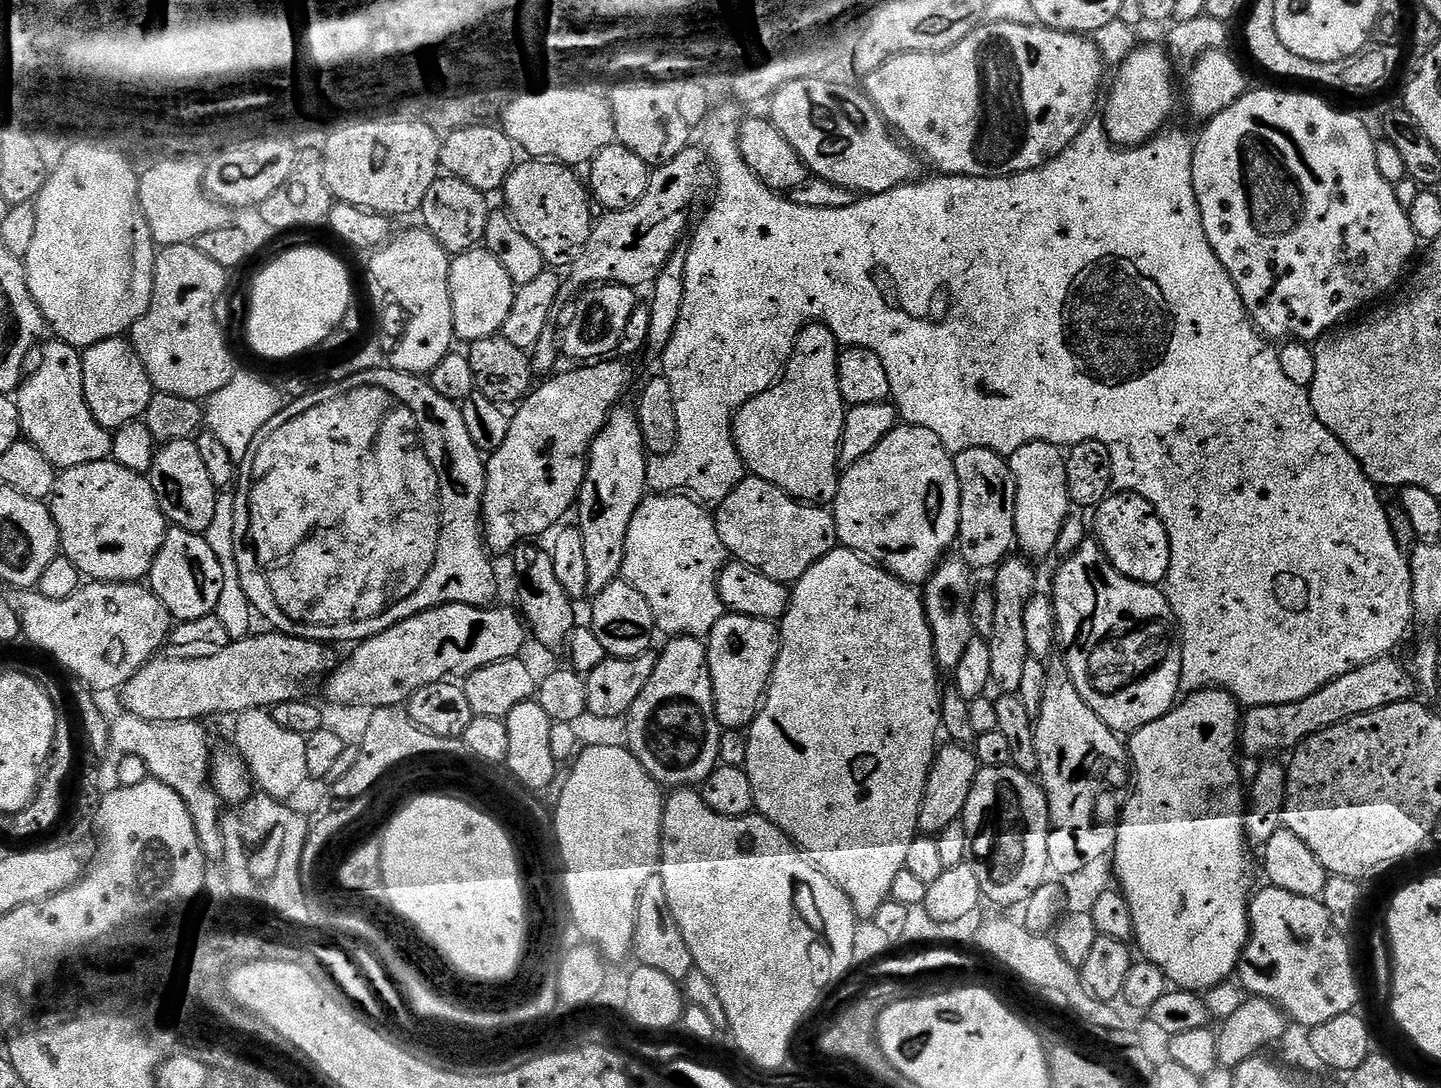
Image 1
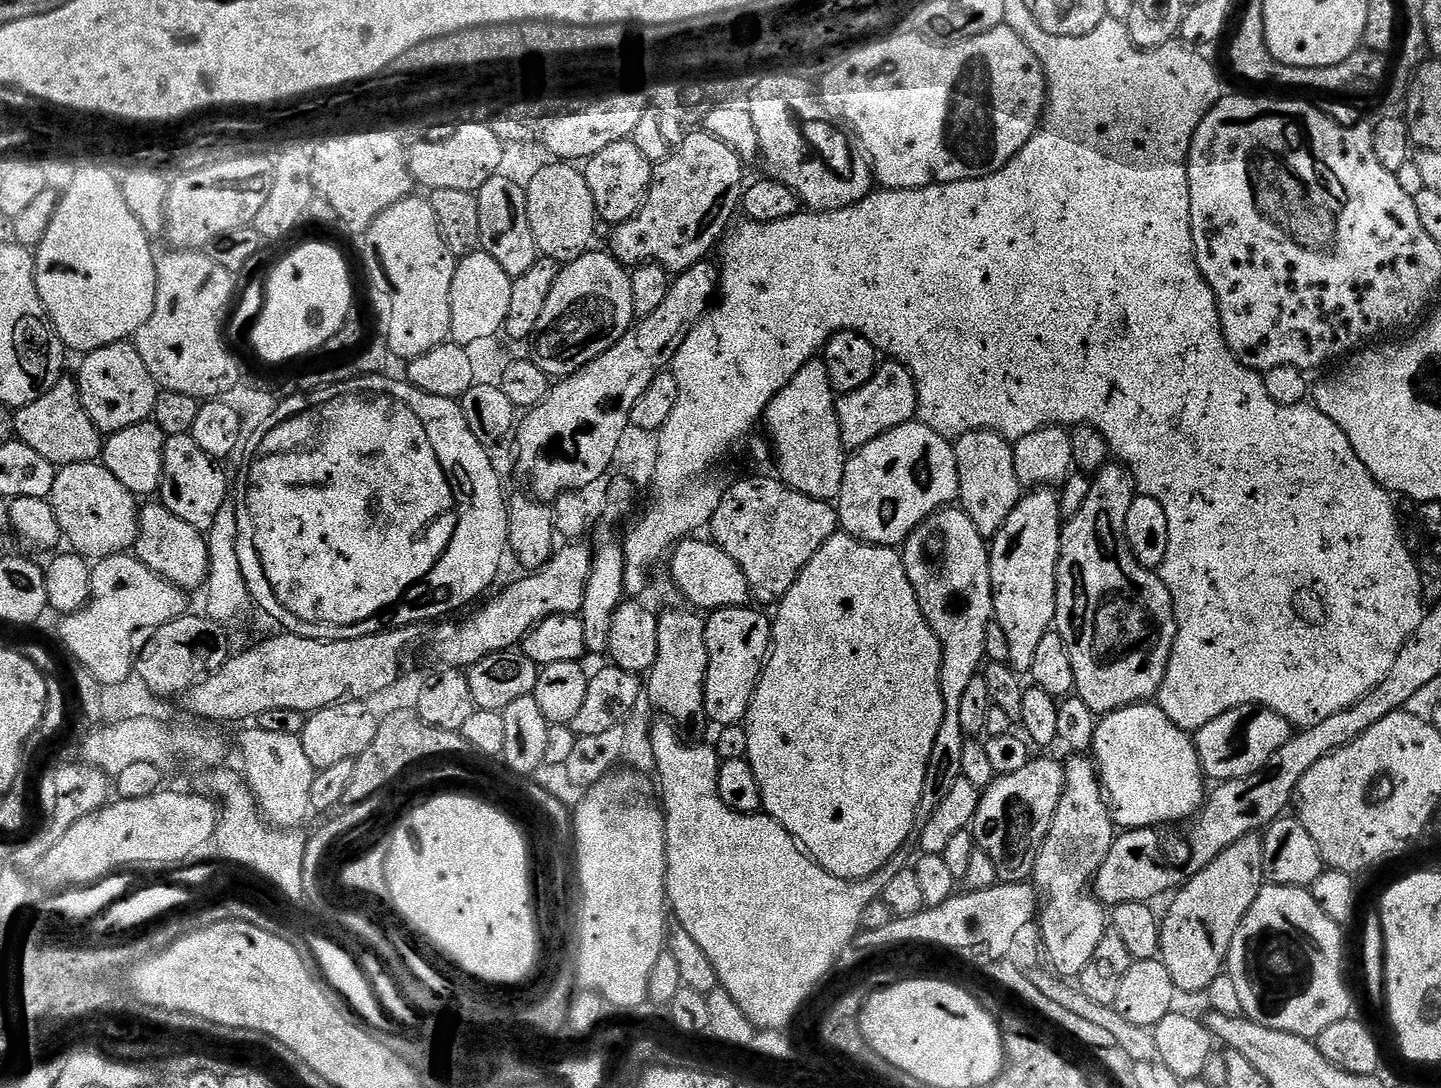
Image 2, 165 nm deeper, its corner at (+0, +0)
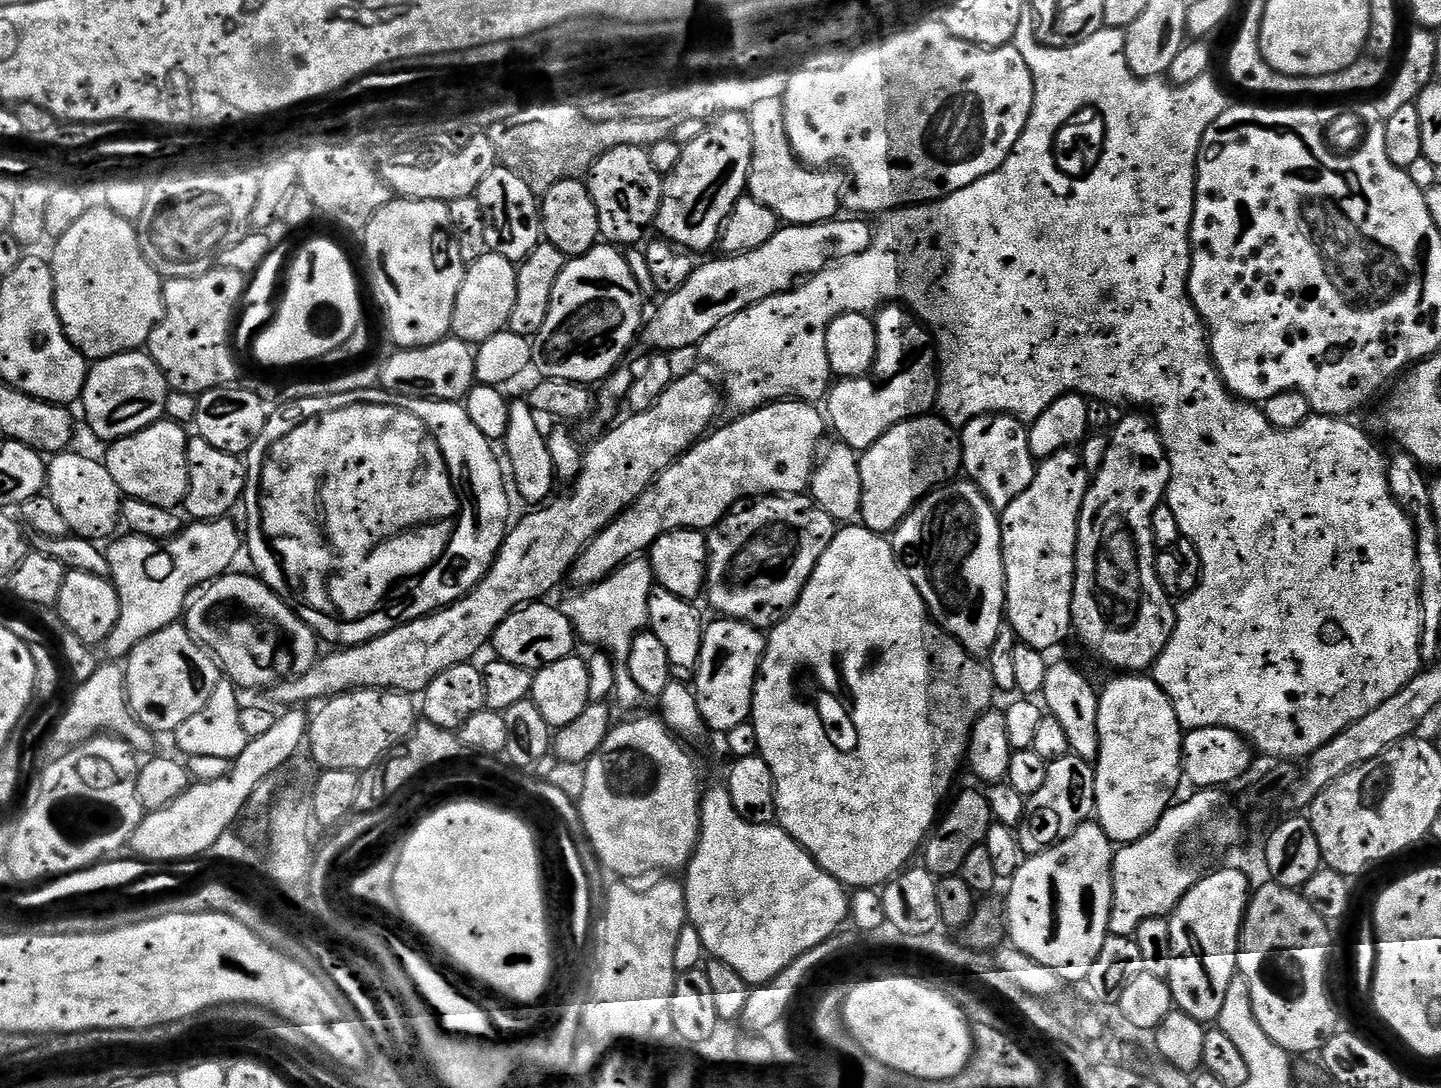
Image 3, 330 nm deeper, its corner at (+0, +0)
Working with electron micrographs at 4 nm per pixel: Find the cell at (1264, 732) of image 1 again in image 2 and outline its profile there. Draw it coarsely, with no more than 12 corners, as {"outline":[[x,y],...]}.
{"outline":[[1247,704],[1194,733],[1205,777],[1246,778],[1293,735]]}

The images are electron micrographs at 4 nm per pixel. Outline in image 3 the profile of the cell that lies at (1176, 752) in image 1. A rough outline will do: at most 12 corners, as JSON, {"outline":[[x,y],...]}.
{"outline":[[1144,674],[1099,693],[1095,819],[1146,835],[1179,793],[1184,732]]}

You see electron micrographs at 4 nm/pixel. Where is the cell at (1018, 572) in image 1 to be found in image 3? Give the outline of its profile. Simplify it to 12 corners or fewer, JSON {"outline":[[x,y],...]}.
{"outline":[[1079,451],[1003,508],[1004,607],[1045,654],[1073,631]]}

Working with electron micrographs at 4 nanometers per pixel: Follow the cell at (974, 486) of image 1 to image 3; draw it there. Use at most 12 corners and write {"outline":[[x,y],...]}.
{"outline":[[1007,412],[959,437],[963,475],[1002,510],[1034,482],[1028,428]]}

